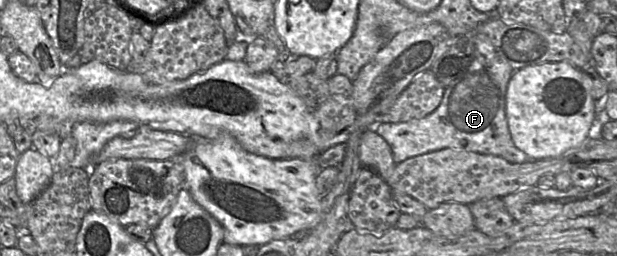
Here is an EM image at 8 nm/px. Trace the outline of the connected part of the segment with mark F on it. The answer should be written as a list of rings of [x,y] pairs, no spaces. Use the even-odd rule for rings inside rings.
[[[472,31],[464,36],[470,36],[474,45],[473,58],[467,69],[445,87],[442,100],[433,112],[421,119],[412,119],[400,123],[380,123],[370,129],[389,144],[396,164],[408,158],[444,148],[500,156],[511,163],[533,161],[513,143],[505,113],[507,85],[515,70],[500,57],[486,35]]]

